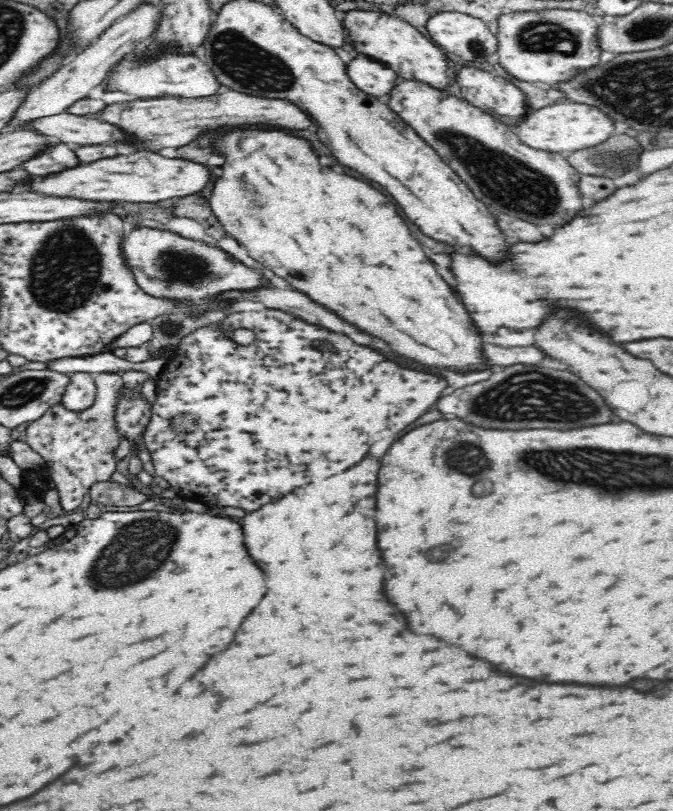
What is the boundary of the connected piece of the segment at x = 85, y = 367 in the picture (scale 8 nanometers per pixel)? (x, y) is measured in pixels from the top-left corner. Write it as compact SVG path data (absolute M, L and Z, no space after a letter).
M98 352L98 354L90 354L90 356L80 356L80 358L60 358L60 360L50 360L46 362L46 370L58 372L58 374L122 374L128 370L138 370L142 374L148 374L150 378L158 378L166 366L166 358L158 356L146 362L130 362L126 358L118 358L114 356L114 352Z

